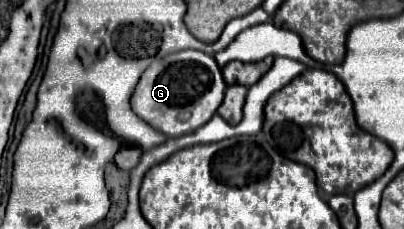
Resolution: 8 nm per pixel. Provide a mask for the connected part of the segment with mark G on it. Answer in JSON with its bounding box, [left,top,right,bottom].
[131,51,225,137]

